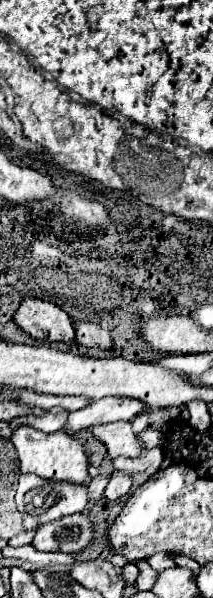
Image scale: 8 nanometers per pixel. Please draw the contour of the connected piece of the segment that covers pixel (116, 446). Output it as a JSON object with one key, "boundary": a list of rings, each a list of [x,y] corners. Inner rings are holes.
{"boundary":[[[111,422],[111,424],[97,424],[91,426],[89,432],[107,446],[107,454],[115,456],[137,456],[145,448],[137,442],[131,430],[131,422]]]}

